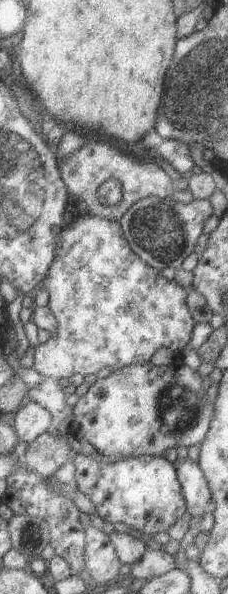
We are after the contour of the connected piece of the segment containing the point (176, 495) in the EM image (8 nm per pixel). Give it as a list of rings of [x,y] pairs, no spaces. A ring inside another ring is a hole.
[[[84,454],[76,455],[74,463],[77,467],[76,482],[79,488],[93,499],[98,515],[106,522],[126,523],[130,528],[144,533],[146,538],[151,533],[166,531],[184,513],[182,485],[178,485],[177,471],[174,471],[172,463],[168,463],[163,456],[146,454],[117,460],[115,463],[100,462]]]

